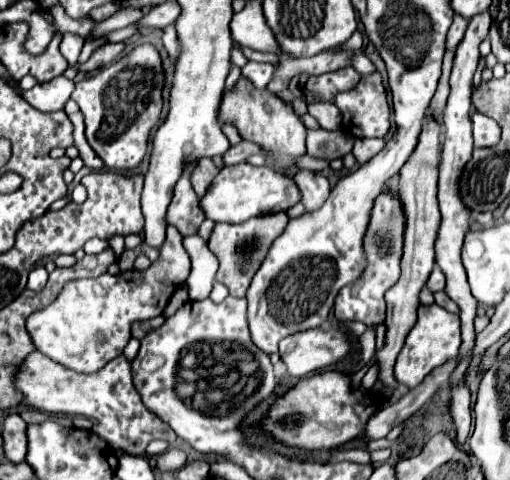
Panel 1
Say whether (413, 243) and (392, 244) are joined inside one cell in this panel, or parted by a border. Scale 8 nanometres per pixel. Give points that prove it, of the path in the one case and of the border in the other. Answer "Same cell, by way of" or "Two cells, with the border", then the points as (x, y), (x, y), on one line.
Two cells, with the border (384, 324), (387, 307), (385, 294), (398, 282), (401, 275), (401, 256), (405, 225), (404, 212), (401, 212), (401, 203), (397, 194)

